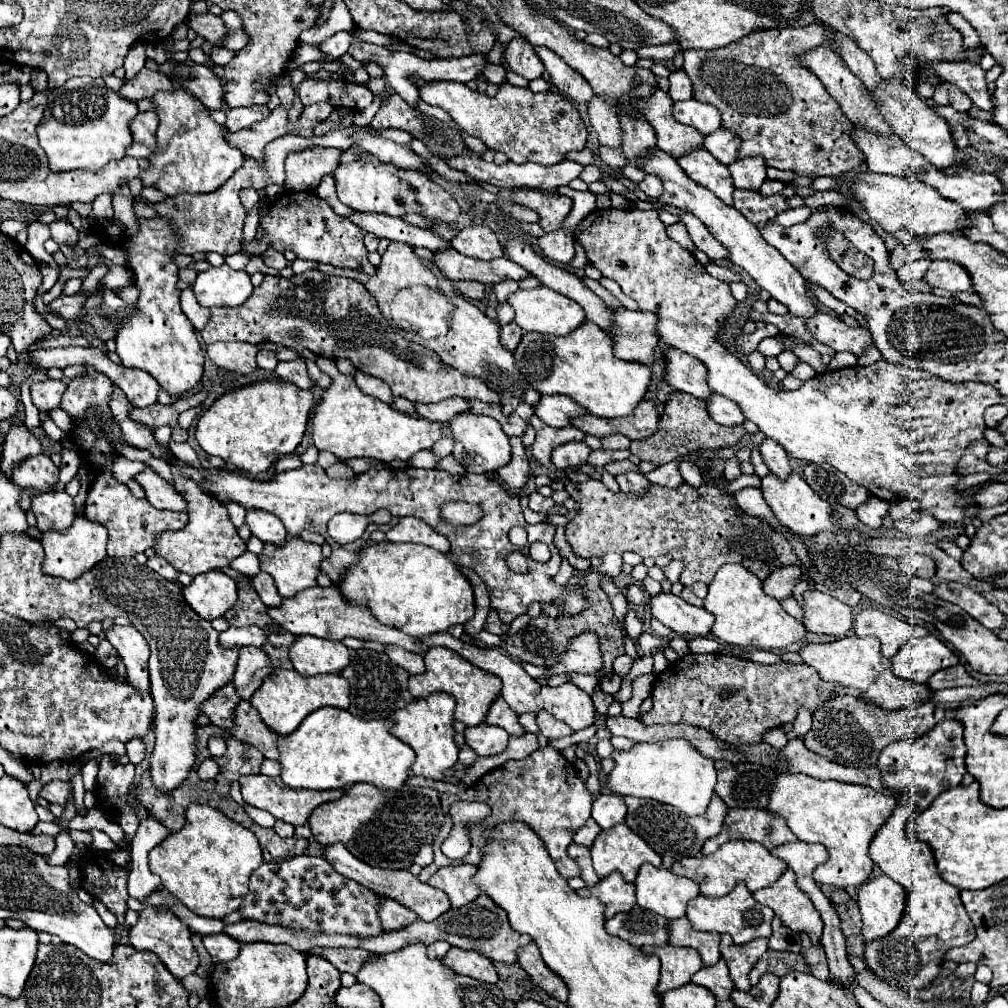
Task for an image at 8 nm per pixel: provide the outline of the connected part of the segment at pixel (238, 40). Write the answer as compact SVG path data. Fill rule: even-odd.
M236 29L236 31L230 31L230 35L226 37L226 43L222 43L222 47L238 51L246 45L246 41L248 41L248 35L242 29Z

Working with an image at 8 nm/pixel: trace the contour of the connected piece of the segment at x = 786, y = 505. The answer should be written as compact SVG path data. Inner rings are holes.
M768 473L764 479L762 479L762 485L760 485L762 493L764 493L764 499L766 503L770 505L770 509L774 511L774 515L778 517L778 521L782 525L786 525L792 533L798 533L802 537L808 537L808 535L816 535L820 531L836 531L836 529L852 529L852 527L858 527L860 521L856 517L856 513L852 509L846 509L842 505L830 505L826 503L824 499L820 499L812 487L798 475L798 473L792 473L788 475L786 479L778 479L776 475Z

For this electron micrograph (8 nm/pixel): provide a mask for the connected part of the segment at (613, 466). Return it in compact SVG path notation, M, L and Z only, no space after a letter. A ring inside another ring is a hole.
M616 461L616 463L606 463L606 467L604 467L604 471L608 471L610 475L620 475L620 473L626 473L626 471L636 471L638 469L638 465L634 465L632 461Z

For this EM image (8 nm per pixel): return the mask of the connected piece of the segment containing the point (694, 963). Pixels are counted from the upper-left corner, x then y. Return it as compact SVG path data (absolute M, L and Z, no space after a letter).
M670 943L666 947L642 947L644 953L656 955L660 953L660 949L662 949L662 977L656 989L660 995L690 983L690 977L702 969L702 959L698 951L694 951L692 947L674 947Z

